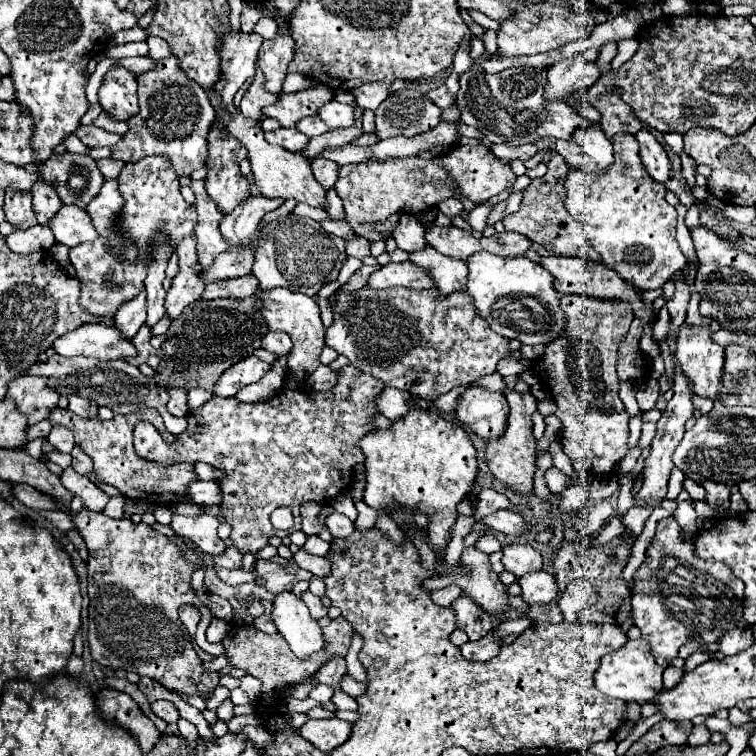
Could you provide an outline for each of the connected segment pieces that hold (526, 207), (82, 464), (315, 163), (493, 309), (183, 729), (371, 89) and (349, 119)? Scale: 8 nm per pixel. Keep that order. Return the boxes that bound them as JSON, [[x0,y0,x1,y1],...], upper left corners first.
[[503,154,583,256],[71,448,93,476],[311,156,337,188],[467,252,565,344],[177,718,197,746],[351,84,389,110],[319,100,355,128]]

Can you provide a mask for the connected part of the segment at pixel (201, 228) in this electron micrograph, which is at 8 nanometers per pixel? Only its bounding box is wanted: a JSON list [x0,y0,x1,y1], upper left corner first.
[191,180,227,268]

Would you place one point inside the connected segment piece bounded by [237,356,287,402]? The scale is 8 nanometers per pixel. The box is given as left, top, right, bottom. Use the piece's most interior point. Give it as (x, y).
(270, 385)

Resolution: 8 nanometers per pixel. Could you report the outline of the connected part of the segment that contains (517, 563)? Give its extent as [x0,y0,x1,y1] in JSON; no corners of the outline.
[501,544,543,578]

